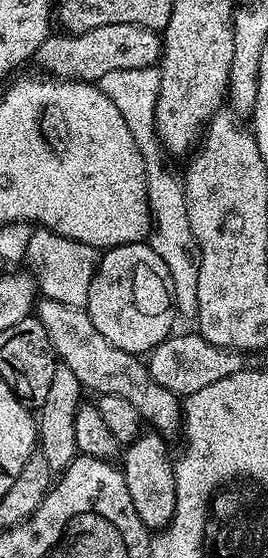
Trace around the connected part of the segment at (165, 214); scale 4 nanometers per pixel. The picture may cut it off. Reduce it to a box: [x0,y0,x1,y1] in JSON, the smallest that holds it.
[99,68,201,318]

